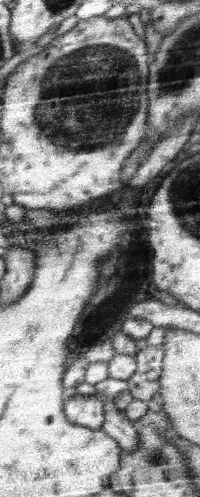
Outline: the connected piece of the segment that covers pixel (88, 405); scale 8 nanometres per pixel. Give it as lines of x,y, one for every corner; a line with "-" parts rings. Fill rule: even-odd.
98,394
75,395
67,400
66,414
70,422
90,429
102,429
106,422
106,404

